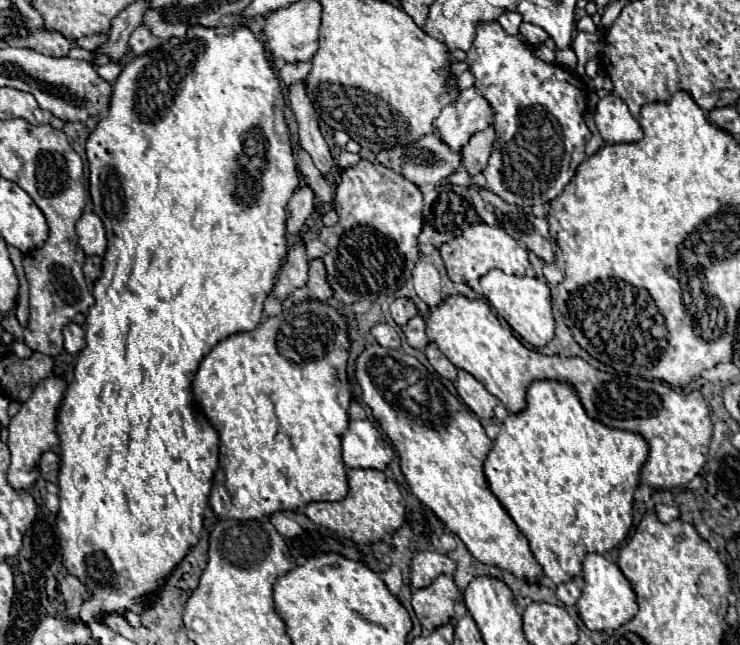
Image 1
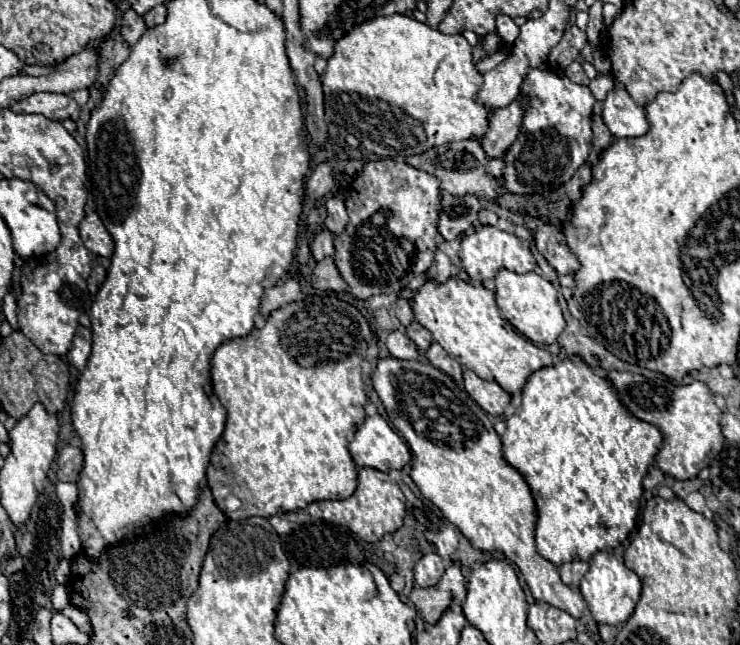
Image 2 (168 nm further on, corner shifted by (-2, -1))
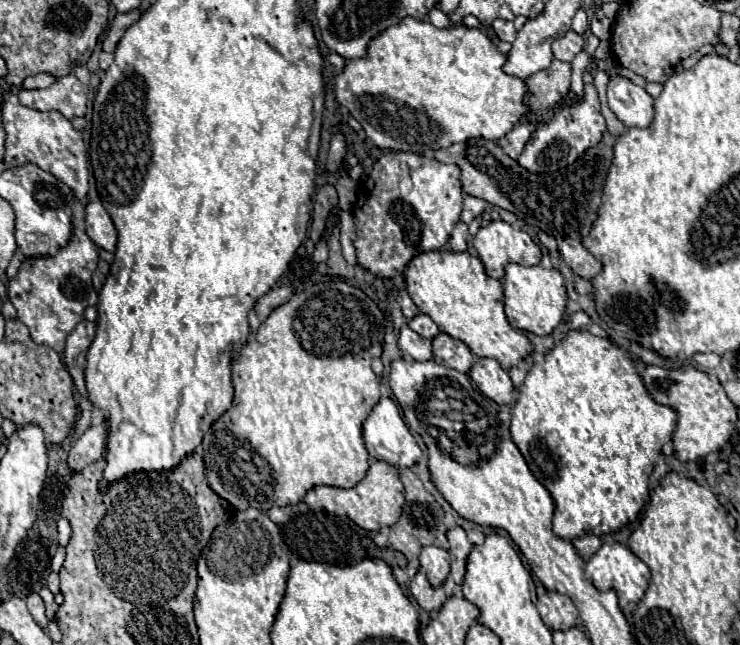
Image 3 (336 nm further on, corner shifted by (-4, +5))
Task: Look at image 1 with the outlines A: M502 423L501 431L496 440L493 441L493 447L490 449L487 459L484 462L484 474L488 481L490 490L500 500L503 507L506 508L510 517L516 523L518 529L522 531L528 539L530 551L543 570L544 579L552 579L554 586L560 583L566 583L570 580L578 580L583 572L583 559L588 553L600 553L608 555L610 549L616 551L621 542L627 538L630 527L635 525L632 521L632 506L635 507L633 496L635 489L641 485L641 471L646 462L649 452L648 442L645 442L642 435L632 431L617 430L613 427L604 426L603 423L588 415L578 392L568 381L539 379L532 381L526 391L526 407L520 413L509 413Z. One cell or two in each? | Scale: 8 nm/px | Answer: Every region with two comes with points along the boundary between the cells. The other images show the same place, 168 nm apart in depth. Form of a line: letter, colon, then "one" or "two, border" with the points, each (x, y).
A: one

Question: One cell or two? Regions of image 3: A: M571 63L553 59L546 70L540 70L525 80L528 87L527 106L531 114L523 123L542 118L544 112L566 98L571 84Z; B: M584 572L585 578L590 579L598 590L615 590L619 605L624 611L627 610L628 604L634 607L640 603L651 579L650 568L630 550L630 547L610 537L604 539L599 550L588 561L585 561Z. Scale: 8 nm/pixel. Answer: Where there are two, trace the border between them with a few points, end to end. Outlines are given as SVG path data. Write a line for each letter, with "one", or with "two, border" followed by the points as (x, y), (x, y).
A: one
B: one

